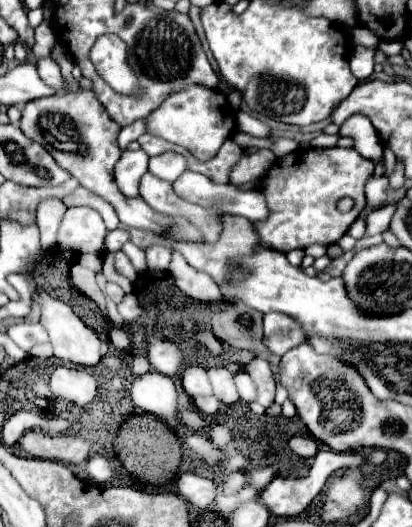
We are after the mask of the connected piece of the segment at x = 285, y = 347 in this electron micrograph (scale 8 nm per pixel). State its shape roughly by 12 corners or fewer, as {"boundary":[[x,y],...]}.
{"boundary":[[264,314],[264,344],[286,354],[304,330],[286,314]]}

